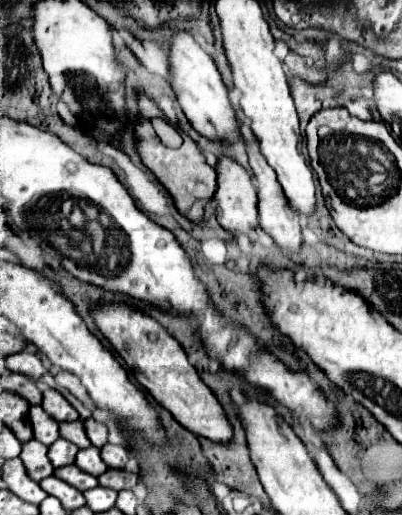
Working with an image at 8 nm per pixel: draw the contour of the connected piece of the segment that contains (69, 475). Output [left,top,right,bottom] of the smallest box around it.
[54,465,98,491]

